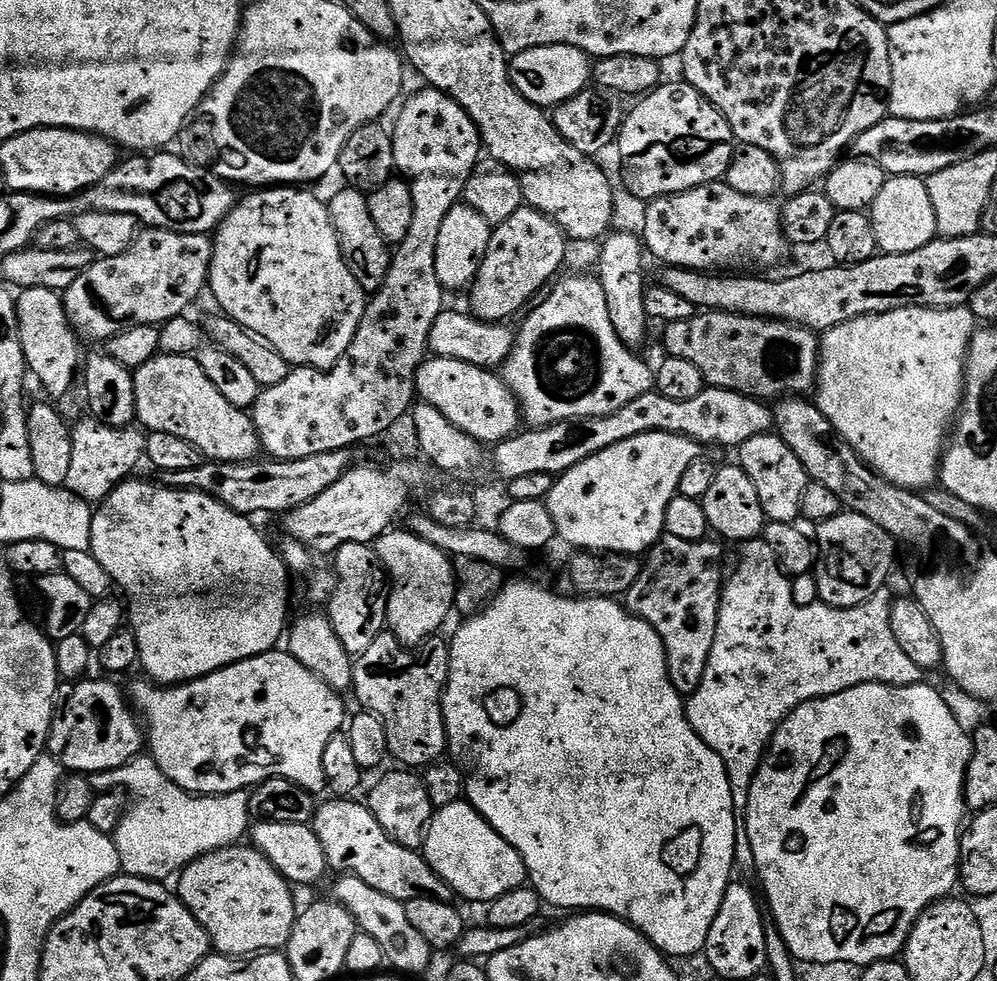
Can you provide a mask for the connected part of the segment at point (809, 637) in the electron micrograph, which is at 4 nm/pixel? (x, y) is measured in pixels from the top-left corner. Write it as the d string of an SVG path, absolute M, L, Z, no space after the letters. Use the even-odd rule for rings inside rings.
M771 554L744 556L736 576L727 577L720 598L718 626L714 634L714 646L706 662L706 674L698 690L686 700L690 726L706 742L716 748L718 758L726 766L730 778L730 790L734 798L734 834L736 835L735 867L749 874L755 873L754 850L750 847L750 830L746 830L746 810L752 780L764 761L765 749L772 742L778 726L798 706L842 690L850 690L863 684L918 684L926 672L916 666L898 646L891 630L893 594L888 590L875 592L869 600L853 608L825 607L824 620L808 620L809 613L800 608L792 597L792 585L786 582Z

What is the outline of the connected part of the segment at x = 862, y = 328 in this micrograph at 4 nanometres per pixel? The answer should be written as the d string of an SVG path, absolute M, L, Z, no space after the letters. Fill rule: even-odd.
M971 307L899 308L854 318L820 336L820 367L814 403L872 471L896 488L925 490L935 485L946 441L964 403L964 365L968 347L978 331Z

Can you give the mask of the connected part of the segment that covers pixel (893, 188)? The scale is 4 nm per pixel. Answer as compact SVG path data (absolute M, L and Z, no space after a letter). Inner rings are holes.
M888 176L878 198L870 209L876 247L884 254L910 254L910 250L922 250L931 240L937 239L934 206L930 203L928 185L918 176Z

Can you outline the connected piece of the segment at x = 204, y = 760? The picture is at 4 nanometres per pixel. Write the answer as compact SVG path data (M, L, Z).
M273 650L261 656L255 656L249 660L226 666L222 670L212 672L209 676L189 680L187 684L157 686L155 683L140 680L133 682L132 692L130 688L130 703L137 713L143 716L144 712L147 751L156 760L157 766L161 768L166 778L172 779L182 790L195 793L198 796L220 796L228 795L232 791L248 790L255 785L264 783L266 780L279 778L289 780L291 784L302 786L313 794L320 794L320 791L322 793L325 791L326 785L322 774L322 754L326 750L326 742L330 742L330 738L334 738L334 734L345 727L344 704L340 701L343 699L341 693L336 692L330 686L326 686L326 682L322 682L322 678L310 674L310 670L306 670L306 666L302 666L302 662L298 662L288 651Z

